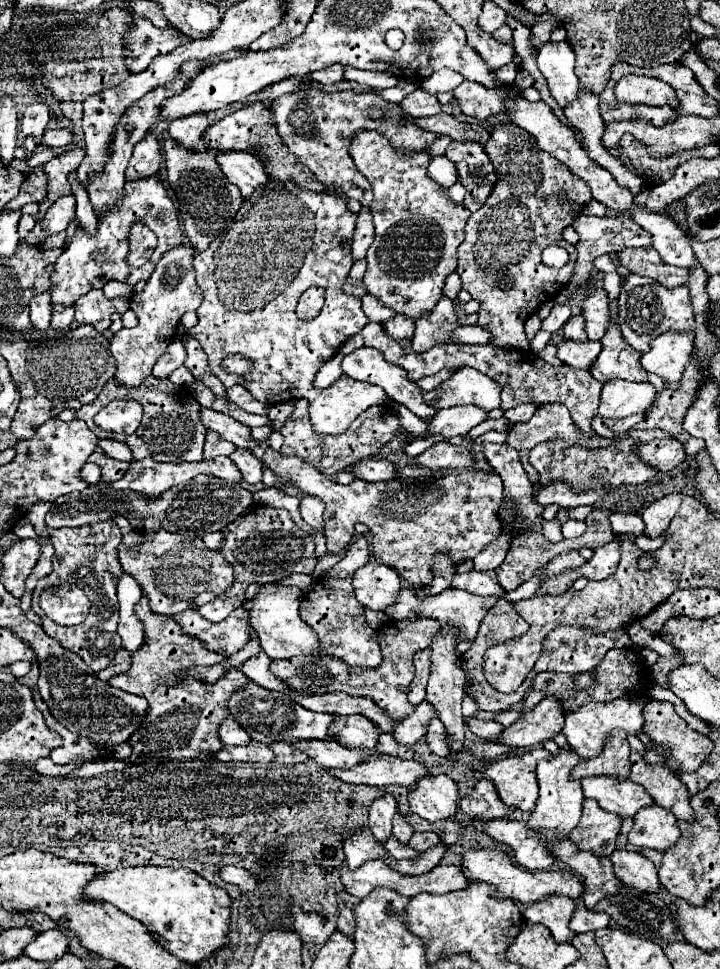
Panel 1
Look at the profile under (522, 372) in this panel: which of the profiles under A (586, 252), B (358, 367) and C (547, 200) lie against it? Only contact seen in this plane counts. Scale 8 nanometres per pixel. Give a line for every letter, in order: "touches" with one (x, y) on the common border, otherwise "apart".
A: apart
B: touches (384, 359)
C: touches (508, 348)

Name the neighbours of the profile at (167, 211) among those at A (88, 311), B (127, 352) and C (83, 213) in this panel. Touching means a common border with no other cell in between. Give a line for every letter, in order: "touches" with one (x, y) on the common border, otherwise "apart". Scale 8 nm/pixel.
A: touches (86, 293)
B: touches (160, 259)
C: touches (88, 232)

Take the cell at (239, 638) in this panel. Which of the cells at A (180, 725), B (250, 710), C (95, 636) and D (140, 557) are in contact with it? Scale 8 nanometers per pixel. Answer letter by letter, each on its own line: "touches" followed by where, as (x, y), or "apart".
A: touches (197, 638)
B: apart
C: apart
D: touches (183, 611)

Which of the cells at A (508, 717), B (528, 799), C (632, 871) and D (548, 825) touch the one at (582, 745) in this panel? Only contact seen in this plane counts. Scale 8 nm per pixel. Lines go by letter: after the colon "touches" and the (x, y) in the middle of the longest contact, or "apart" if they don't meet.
A: apart
B: apart
C: apart
D: touches (576, 753)

